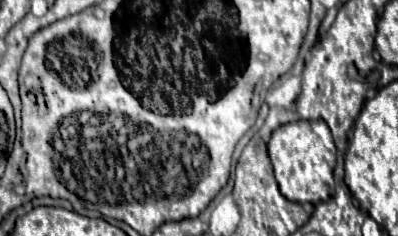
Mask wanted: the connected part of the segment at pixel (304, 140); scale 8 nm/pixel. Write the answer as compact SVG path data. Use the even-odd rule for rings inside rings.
M297 120L279 126L267 144L269 160L275 170L275 180L281 194L293 202L325 202L333 194L333 168L337 148L331 138L329 126L321 120Z

